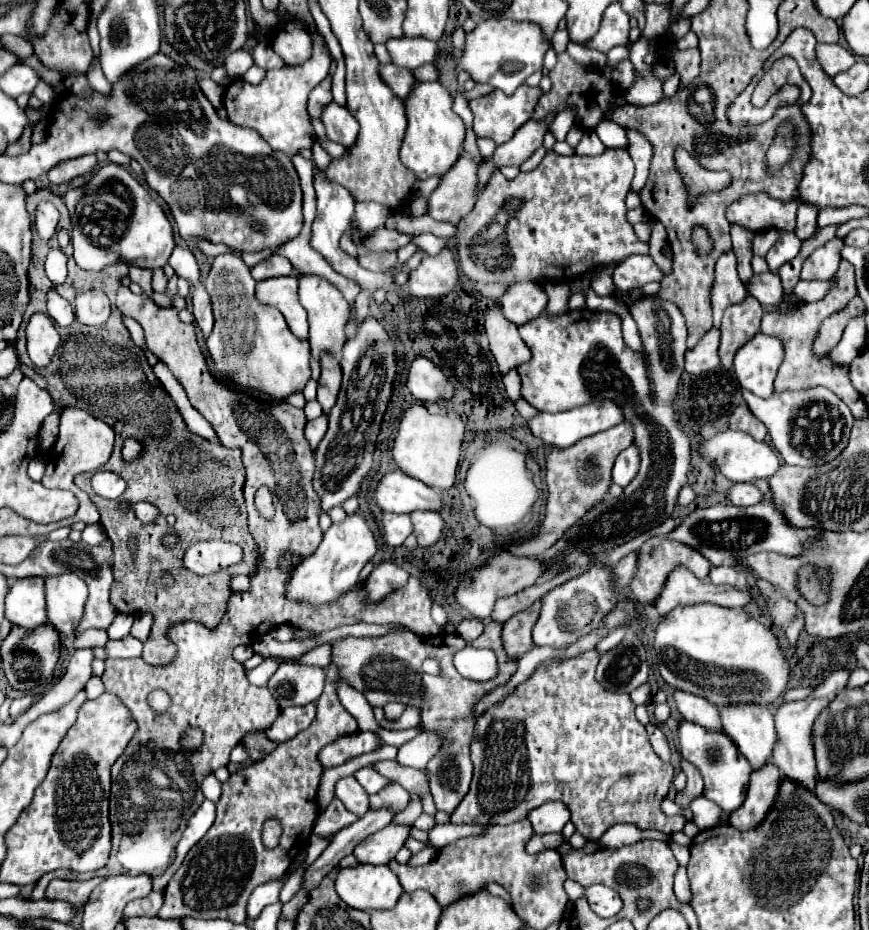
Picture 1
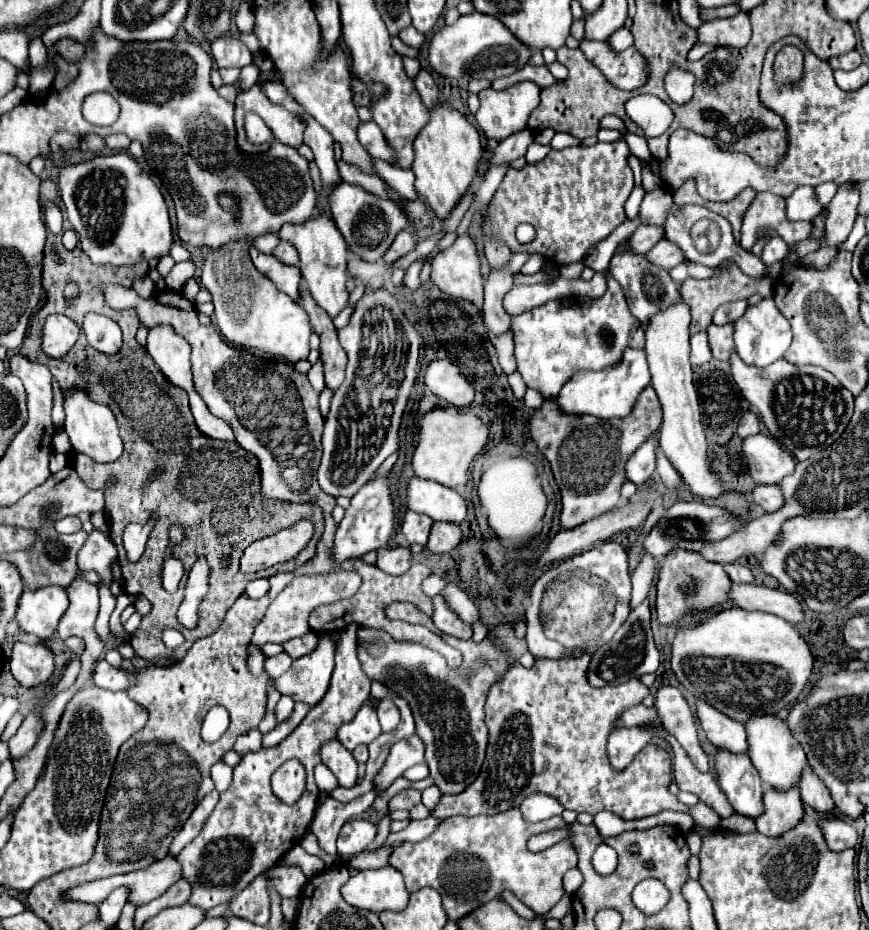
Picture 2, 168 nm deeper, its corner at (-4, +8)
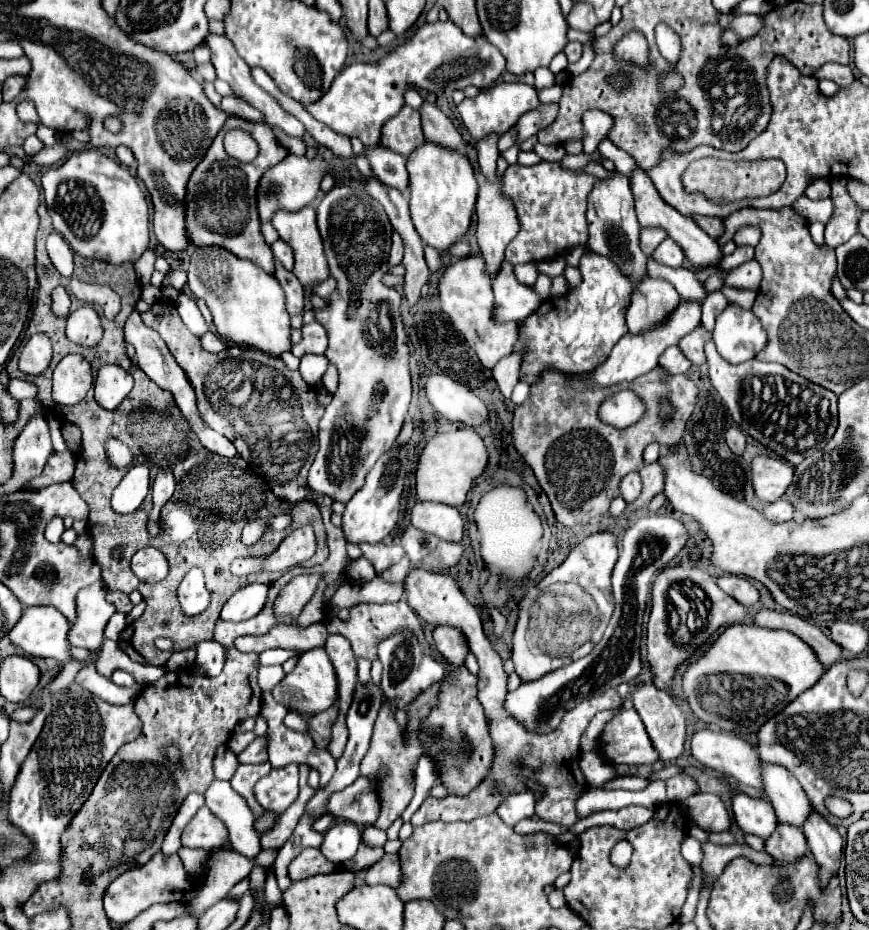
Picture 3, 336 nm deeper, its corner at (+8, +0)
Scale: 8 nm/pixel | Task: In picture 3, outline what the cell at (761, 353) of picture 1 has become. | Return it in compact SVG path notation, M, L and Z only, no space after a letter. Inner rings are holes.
M728 303L728 307L716 317L712 339L718 353L728 363L744 363L764 349L766 331L752 311Z

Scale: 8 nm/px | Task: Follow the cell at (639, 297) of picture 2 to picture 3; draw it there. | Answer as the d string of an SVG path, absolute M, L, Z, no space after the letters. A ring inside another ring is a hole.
M614 171L614 177L598 181L592 187L592 193L588 195L588 209L586 209L586 221L588 221L588 249L606 257L612 257L614 263L620 267L622 273L626 273L632 279L632 285L640 283L646 277L646 255L640 249L640 223L634 211L634 199L630 193L628 179Z

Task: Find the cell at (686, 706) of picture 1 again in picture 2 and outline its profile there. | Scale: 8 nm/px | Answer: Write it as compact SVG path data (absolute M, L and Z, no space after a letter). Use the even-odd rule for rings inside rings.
M700 699L696 701L696 717L712 745L732 753L746 753L748 743L746 743L746 731L742 723L724 717L724 713L720 713L718 709L714 709L712 705Z

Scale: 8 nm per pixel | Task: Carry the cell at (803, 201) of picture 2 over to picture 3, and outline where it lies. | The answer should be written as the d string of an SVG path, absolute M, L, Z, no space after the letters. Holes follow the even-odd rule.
M806 195L798 197L792 205L792 209L796 209L796 213L800 213L806 221L822 221L826 223L832 217L832 201L830 199L822 199L822 201L812 201Z

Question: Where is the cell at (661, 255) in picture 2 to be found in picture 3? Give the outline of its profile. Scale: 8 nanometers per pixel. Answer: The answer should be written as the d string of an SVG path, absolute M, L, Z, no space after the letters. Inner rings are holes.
M670 237L664 239L658 249L654 251L652 255L656 261L664 263L664 265L670 265L670 267L680 267L682 261L684 261L684 251L680 249L680 245L676 245L676 241L672 241Z

